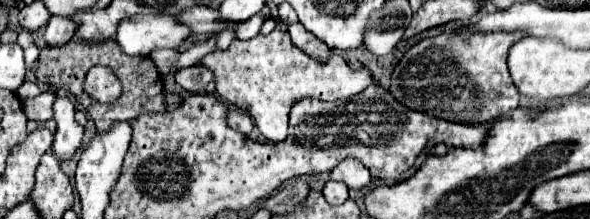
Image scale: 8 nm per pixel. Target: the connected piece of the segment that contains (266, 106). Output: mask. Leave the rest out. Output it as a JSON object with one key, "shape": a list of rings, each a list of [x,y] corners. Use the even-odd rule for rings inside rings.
{"shape":[[[278,28],[268,36],[260,34],[250,40],[234,40],[230,48],[206,54],[200,64],[212,70],[218,98],[222,98],[228,108],[250,112],[260,132],[272,142],[286,138],[288,114],[296,102],[304,98],[346,100],[372,84],[372,76],[366,68],[360,72],[350,70],[340,54],[332,54],[330,60],[318,62],[296,48],[288,32]]]}

